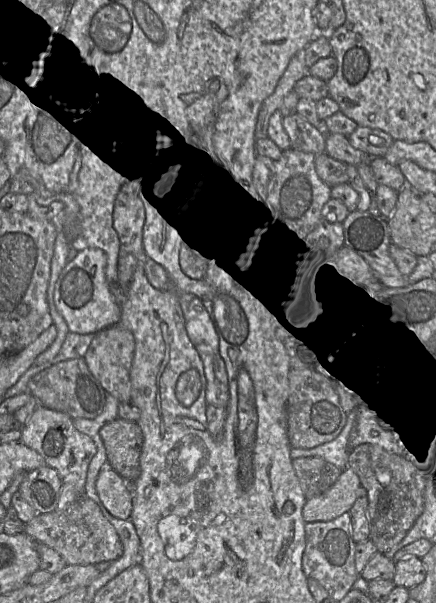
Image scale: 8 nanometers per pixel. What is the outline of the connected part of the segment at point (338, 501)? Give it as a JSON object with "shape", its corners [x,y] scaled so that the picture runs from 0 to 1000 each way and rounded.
{"shape":[[[803,773],[787,778],[752,813],[702,829],[693,844],[697,864],[757,864],[803,847],[828,806],[826,793]]]}

